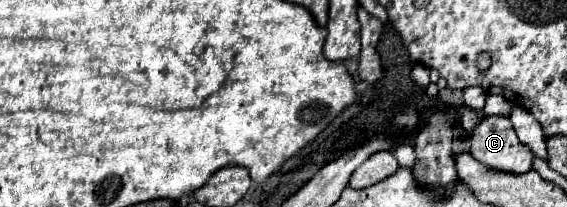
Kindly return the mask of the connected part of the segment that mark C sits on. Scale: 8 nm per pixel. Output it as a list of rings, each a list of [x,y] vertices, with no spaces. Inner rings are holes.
[[[486,116],[470,140],[470,154],[480,164],[508,174],[526,174],[532,168],[532,152],[518,140],[508,118]]]

